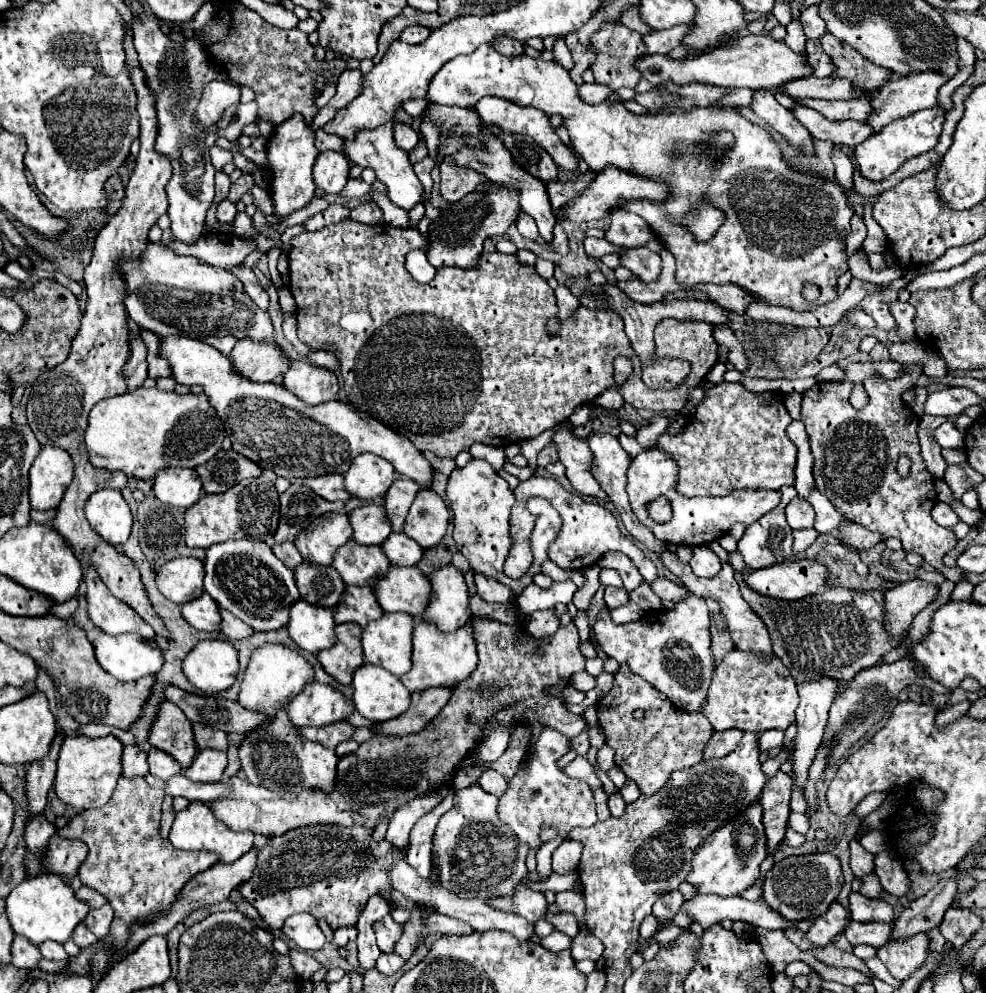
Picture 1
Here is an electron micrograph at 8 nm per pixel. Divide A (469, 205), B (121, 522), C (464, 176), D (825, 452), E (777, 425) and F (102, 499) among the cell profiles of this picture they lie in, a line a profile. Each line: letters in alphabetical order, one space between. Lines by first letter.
A
B F
C
D
E

